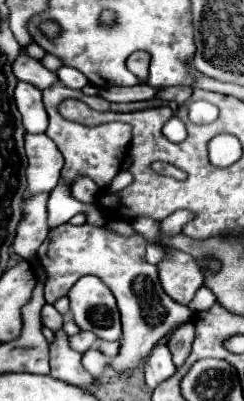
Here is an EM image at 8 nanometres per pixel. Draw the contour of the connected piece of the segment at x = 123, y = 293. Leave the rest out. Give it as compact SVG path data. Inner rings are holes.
M67 222L49 230L47 240L37 250L37 258L47 270L47 304L55 304L55 300L67 296L71 286L85 274L99 276L109 286L117 300L123 324L119 354L109 362L109 366L119 374L133 372L139 364L145 362L145 358L161 338L171 334L177 324L191 320L191 310L183 304L173 302L161 288L157 266L145 264L145 240L141 234L125 238L107 228L95 228L89 224L73 226Z

